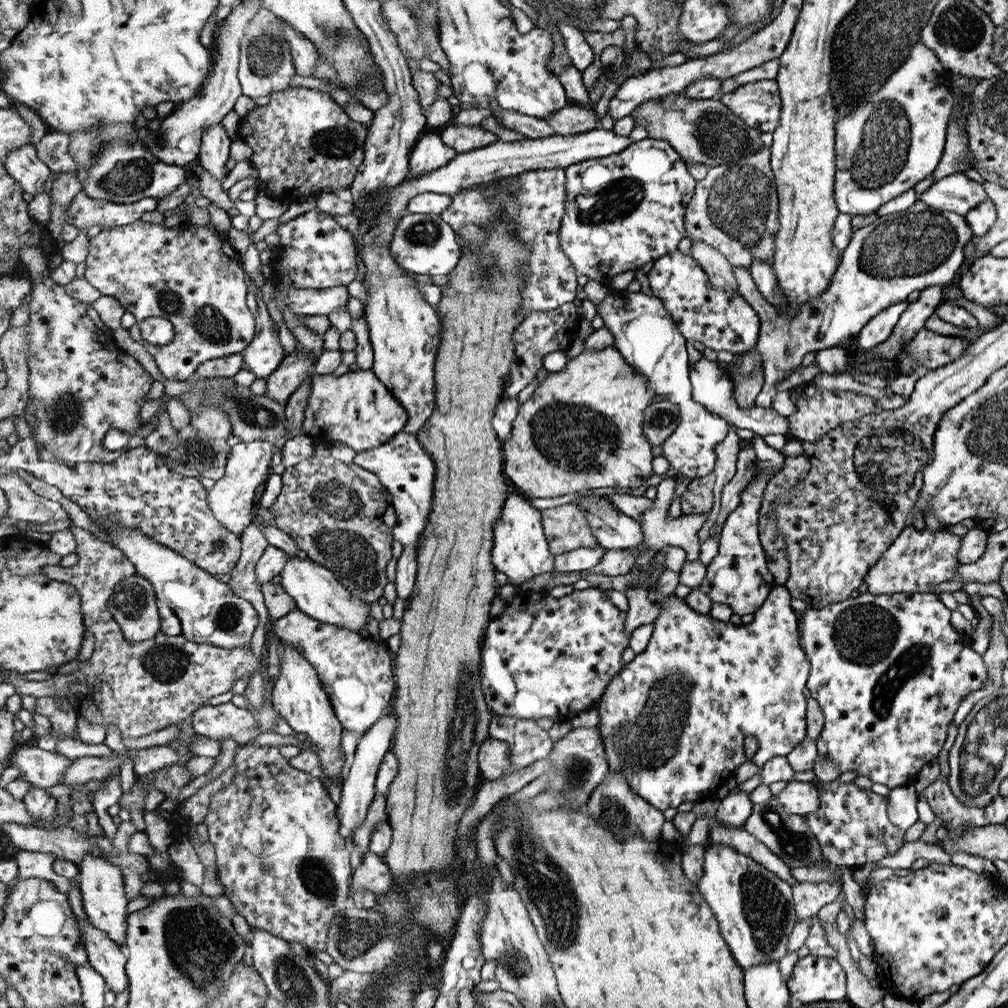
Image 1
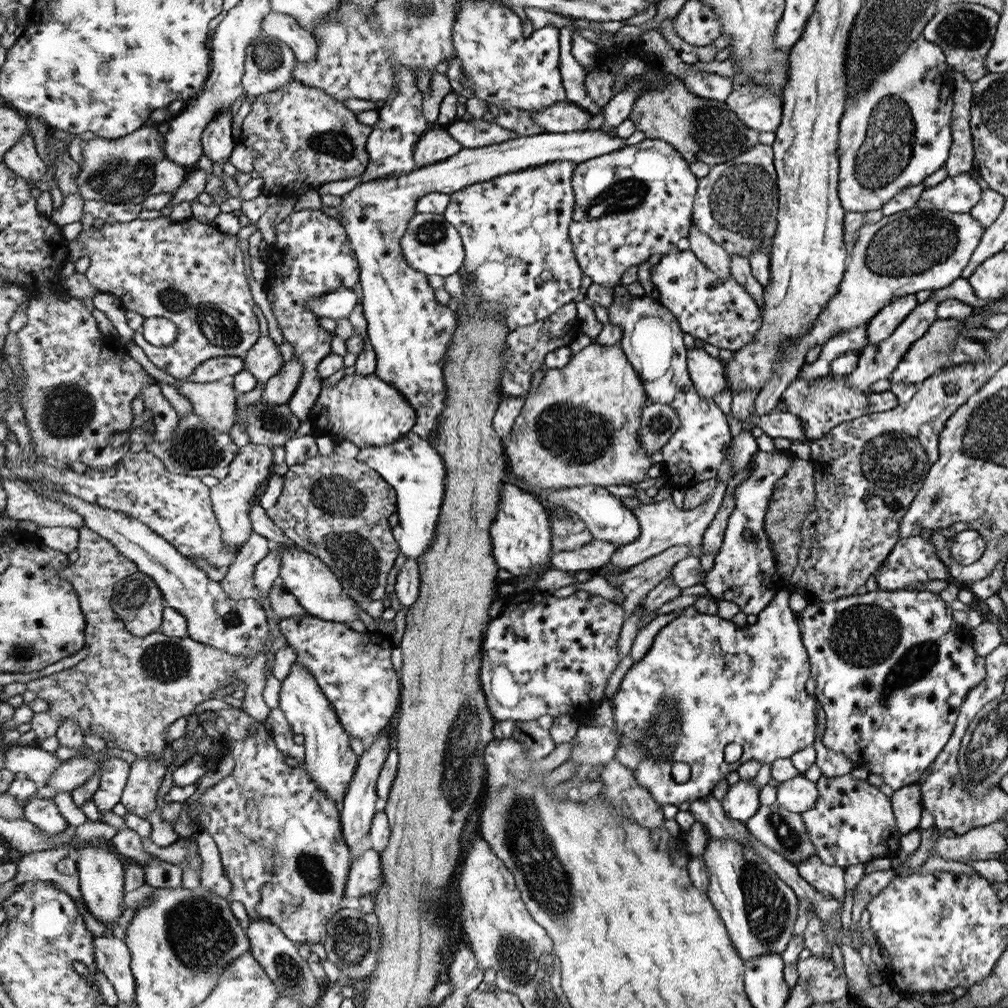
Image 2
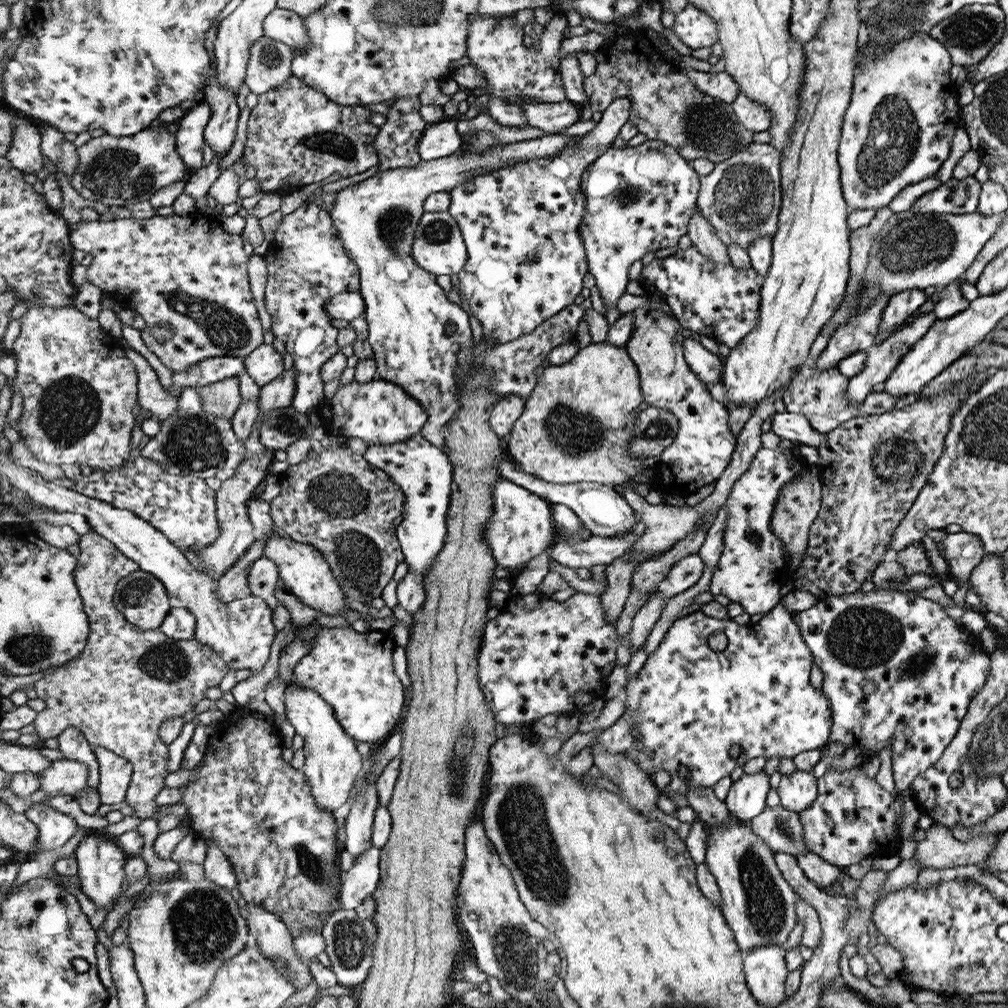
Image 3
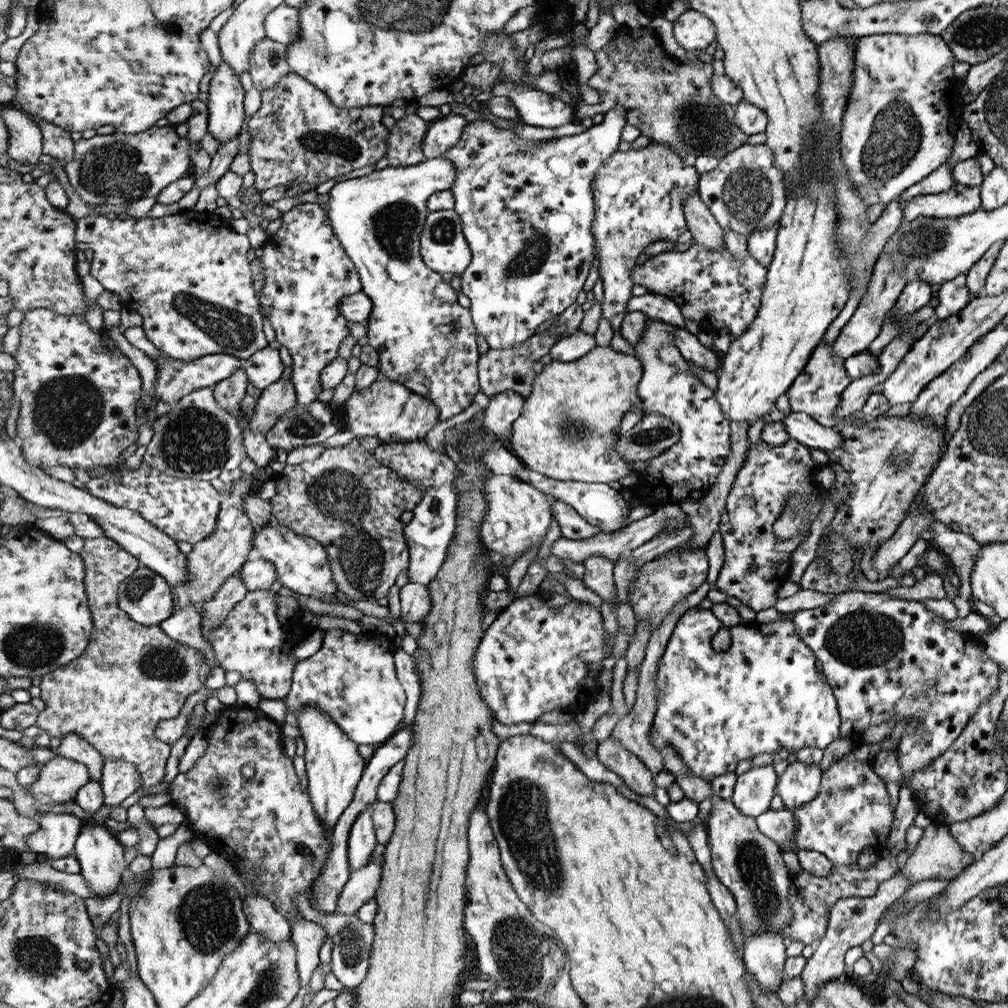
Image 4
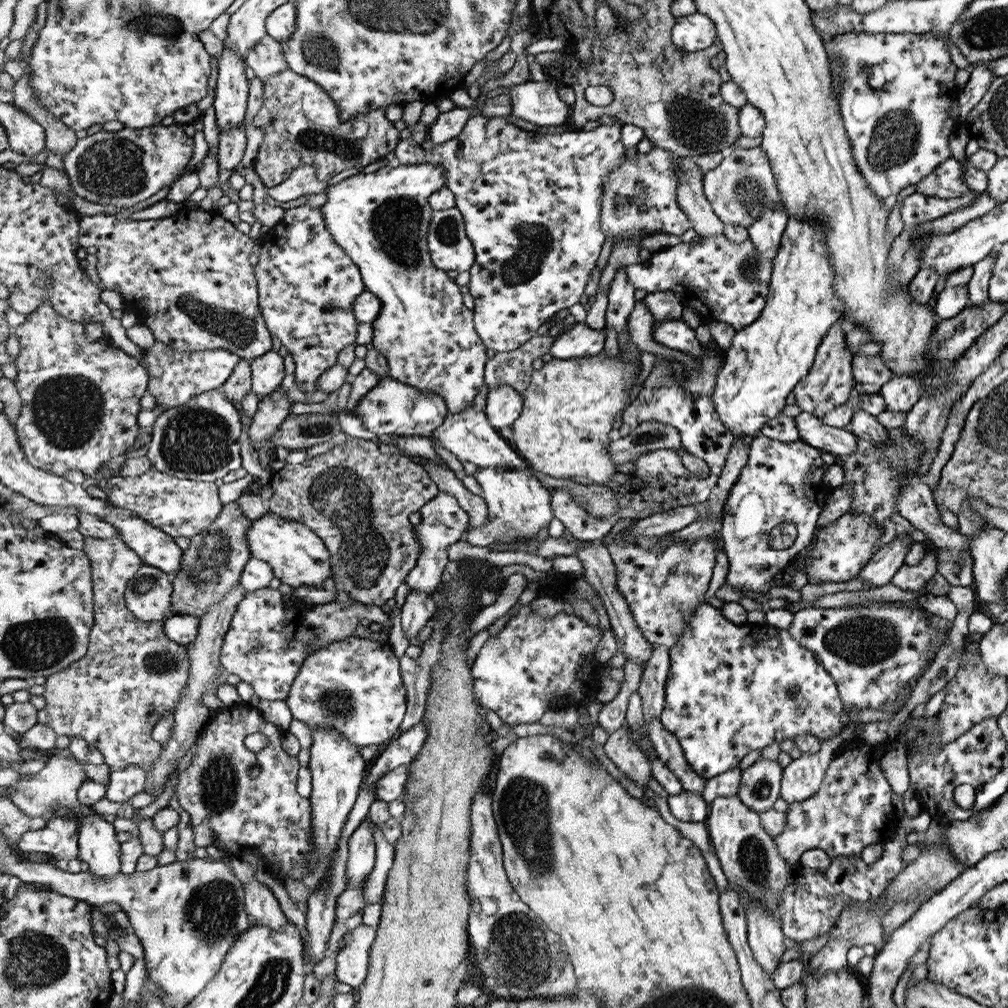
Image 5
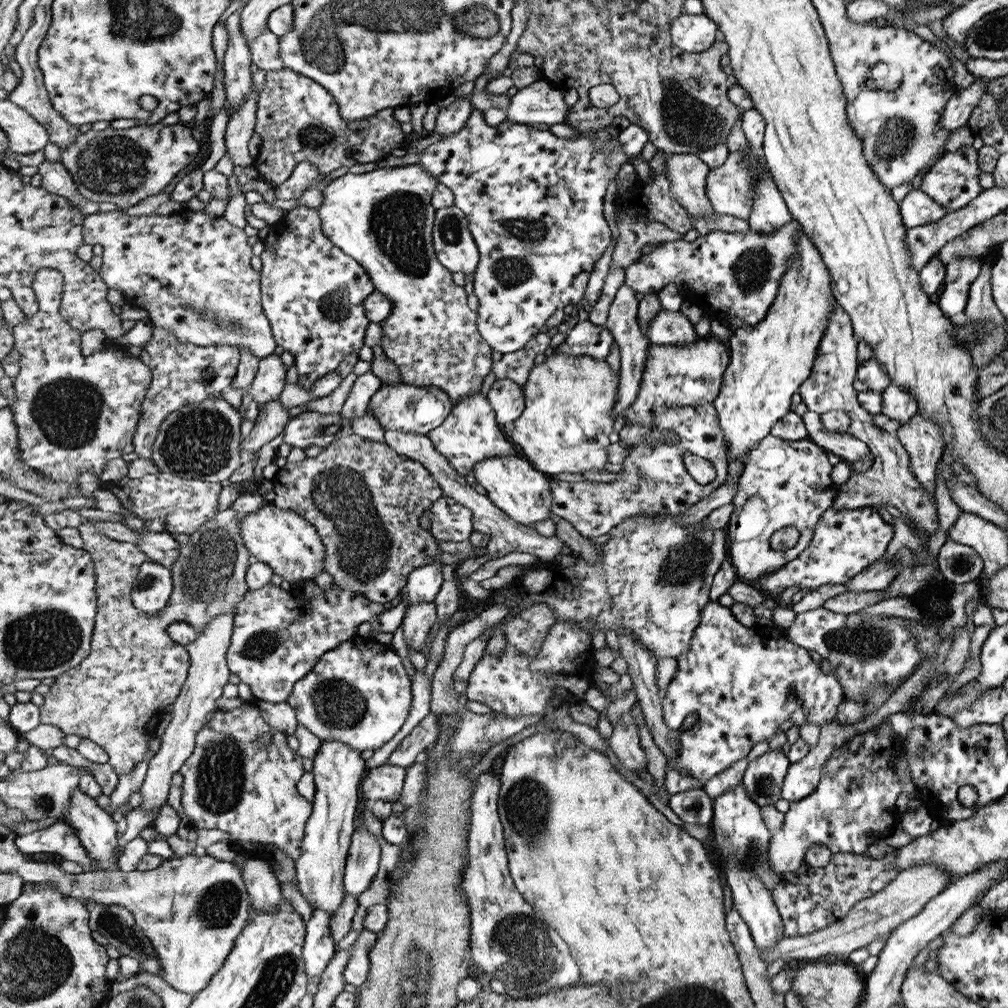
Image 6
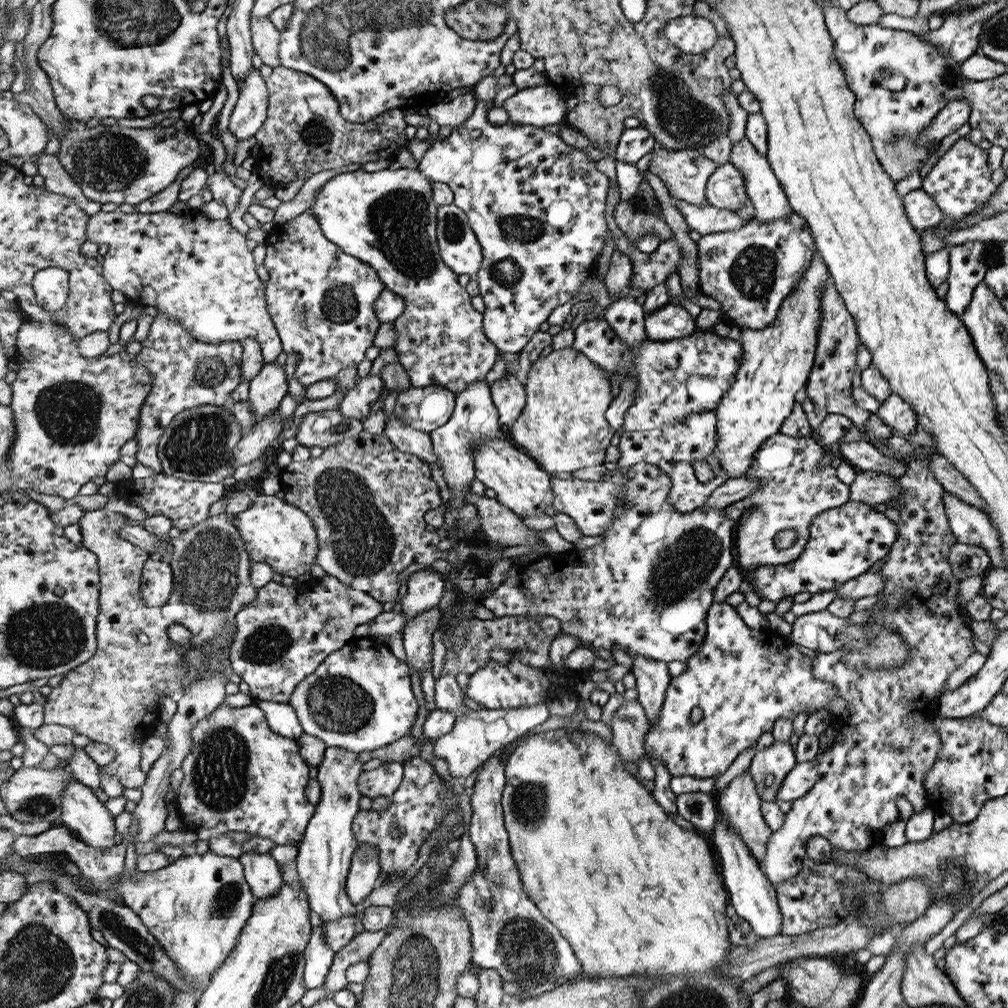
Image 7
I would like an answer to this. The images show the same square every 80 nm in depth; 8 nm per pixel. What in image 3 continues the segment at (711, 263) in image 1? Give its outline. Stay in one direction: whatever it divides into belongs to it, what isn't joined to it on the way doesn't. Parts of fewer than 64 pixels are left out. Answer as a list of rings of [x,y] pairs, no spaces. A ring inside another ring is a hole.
[[[697,208],[693,210],[690,226],[687,227],[688,238],[691,240],[691,246],[696,246],[708,261],[715,264],[727,264],[730,260],[730,252],[727,246],[720,240],[716,229],[706,220]]]

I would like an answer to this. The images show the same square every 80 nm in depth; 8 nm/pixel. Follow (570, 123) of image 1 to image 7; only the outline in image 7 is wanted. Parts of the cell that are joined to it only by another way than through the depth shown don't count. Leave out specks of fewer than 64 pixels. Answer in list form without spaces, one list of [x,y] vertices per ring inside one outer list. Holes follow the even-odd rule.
[[[544,85],[519,90],[504,101],[502,108],[512,123],[532,127],[554,126],[566,116],[560,94]]]

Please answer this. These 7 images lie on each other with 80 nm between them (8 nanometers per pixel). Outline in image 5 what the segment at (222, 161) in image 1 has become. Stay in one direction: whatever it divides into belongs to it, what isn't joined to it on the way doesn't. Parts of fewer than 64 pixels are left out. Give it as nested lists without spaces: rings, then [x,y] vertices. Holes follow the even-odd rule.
[[[224,49],[219,60],[219,71],[214,87],[214,112],[216,126],[221,133],[236,128],[247,113],[248,85],[250,81],[244,73],[244,58],[236,51]]]

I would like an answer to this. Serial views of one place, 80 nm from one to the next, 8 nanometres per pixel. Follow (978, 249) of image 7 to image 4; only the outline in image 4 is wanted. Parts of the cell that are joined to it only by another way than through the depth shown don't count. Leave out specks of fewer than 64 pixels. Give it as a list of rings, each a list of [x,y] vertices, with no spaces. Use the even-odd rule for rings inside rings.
[[[965,274],[941,284],[941,288],[936,293],[938,305],[935,307],[934,319],[945,319],[958,314],[971,302],[970,294]]]

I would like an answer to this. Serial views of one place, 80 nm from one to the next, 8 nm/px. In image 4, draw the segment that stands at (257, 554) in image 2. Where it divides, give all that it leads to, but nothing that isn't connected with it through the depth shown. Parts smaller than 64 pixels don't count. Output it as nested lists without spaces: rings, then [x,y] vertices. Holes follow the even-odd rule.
[[[236,571],[220,586],[214,600],[200,606],[203,634],[208,643],[211,644],[211,632],[225,621],[234,606],[244,600],[246,594],[241,572]]]

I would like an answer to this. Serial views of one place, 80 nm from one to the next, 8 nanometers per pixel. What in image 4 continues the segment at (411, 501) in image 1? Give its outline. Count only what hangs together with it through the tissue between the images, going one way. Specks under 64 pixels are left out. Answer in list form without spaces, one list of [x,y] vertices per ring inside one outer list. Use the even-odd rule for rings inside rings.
[[[425,439],[409,443],[381,443],[373,451],[388,468],[395,470],[406,481],[424,489],[424,500],[411,512],[414,518],[407,524],[407,544],[410,545],[409,581],[428,586],[438,576],[447,556],[448,546],[456,534],[456,519],[459,515],[459,498],[454,489],[456,465],[446,454],[432,450]]]

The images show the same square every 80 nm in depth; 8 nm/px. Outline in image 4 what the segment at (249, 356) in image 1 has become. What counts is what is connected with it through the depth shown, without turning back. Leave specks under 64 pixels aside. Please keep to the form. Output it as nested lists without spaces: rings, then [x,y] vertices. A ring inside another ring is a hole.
[[[268,346],[250,358],[244,359],[243,369],[246,371],[249,382],[264,391],[282,378],[284,364],[280,360],[278,350]]]

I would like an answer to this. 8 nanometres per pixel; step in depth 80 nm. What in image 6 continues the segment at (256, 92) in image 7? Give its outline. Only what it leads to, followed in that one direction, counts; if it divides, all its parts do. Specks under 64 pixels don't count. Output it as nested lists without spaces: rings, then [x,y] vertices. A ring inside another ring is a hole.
[[[252,88],[251,93],[247,96],[247,99],[244,100],[244,105],[242,105],[236,113],[231,115],[230,121],[227,124],[225,131],[225,152],[232,158],[232,164],[234,164],[234,166],[245,167],[253,164],[253,159],[248,154],[248,141],[255,132],[258,99],[259,94],[254,93]]]

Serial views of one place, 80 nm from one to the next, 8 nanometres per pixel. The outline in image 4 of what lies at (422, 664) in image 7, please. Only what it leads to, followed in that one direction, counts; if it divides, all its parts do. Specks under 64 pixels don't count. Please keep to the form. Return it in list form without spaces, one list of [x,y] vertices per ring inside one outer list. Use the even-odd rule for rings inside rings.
[[[408,581],[406,586],[400,587],[400,603],[402,619],[421,622],[428,614],[432,603],[430,594],[424,584],[414,584]]]

